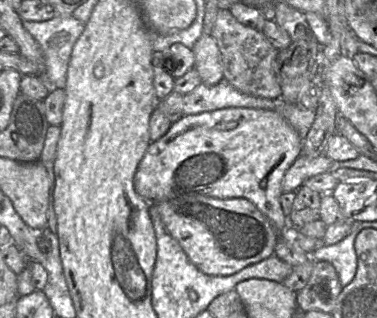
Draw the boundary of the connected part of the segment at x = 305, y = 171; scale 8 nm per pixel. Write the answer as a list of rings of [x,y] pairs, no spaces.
[[[301,154],[286,171],[281,183],[282,191],[296,191],[307,179],[330,171],[333,161],[324,154],[317,157]]]

